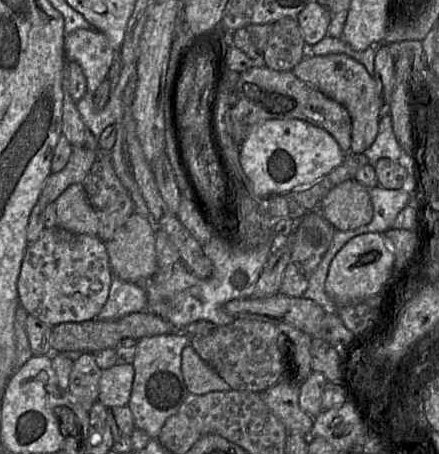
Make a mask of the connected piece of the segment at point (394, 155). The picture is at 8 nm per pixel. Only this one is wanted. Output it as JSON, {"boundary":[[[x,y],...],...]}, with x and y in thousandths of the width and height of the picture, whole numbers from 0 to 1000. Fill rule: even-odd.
{"boundary":[[[888,253],[863,264],[861,291],[854,311],[838,324],[829,339],[850,368],[868,348],[907,352],[916,339],[916,326],[902,308]]]}

